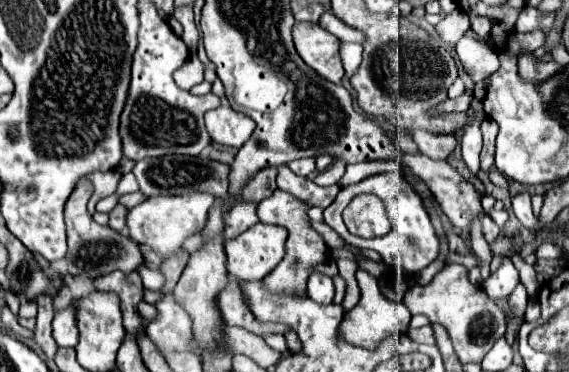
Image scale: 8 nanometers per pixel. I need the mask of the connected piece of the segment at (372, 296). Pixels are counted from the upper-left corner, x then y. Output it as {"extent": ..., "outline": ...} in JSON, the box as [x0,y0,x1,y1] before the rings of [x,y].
{"extent":[339,268,411,350],"outline":[[[361,268],[357,270],[357,282],[359,282],[359,288],[361,288],[361,300],[359,300],[359,304],[353,310],[349,310],[345,314],[345,318],[341,322],[341,330],[339,330],[341,338],[345,342],[351,342],[353,346],[361,346],[361,348],[375,350],[389,336],[407,332],[409,320],[411,320],[411,314],[407,312],[407,306],[403,302],[389,300],[381,292],[377,278],[371,276],[369,272],[365,272],[365,270],[361,270]]]}

